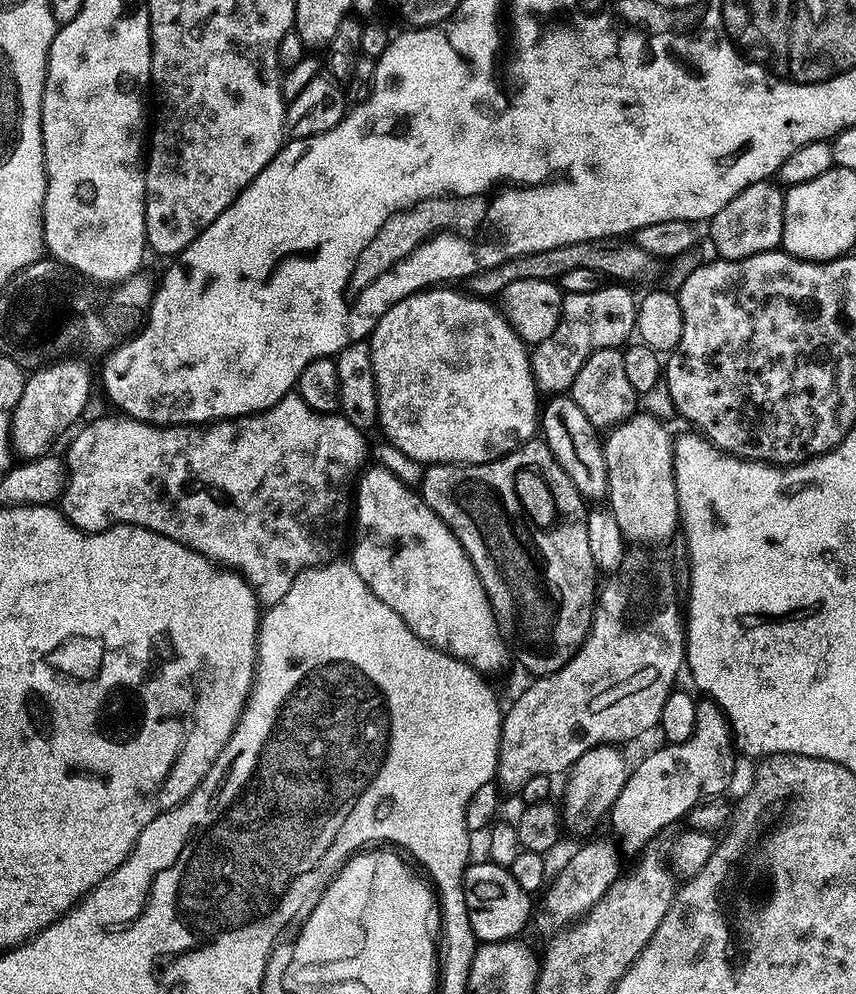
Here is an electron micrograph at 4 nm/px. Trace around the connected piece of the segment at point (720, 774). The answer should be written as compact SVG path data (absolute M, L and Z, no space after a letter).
M711 698L697 703L694 734L690 734L686 742L665 743L663 747L650 753L637 768L629 771L628 781L612 803L610 821L620 831L619 839L625 849L647 849L651 845L648 843L663 828L670 827L675 820L681 821L698 801L724 796L736 772L737 749L732 730L728 727L724 711Z

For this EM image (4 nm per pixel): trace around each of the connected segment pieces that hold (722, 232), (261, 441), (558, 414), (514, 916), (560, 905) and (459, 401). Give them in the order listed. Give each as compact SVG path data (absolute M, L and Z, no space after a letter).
M766 179L734 194L734 198L730 198L730 202L726 202L707 225L712 244L716 247L715 255L721 260L741 260L779 249L784 225L784 193L785 189L779 183Z
M289 394L265 412L256 412L253 416L238 416L230 420L217 419L203 426L147 424L134 420L131 416L112 415L116 416L104 416L101 420L90 421L73 438L72 445L68 448L68 485L64 487L64 495L60 497L58 504L66 519L76 528L81 528L83 532L101 532L113 528L116 524L133 524L146 530L154 530L166 538L174 538L174 542L182 542L182 546L240 575L252 588L257 601L264 606L278 603L282 594L290 590L294 578L298 578L300 572L305 572L308 568L319 568L321 564L331 564L339 557L336 555L343 550L344 539L347 536L349 539L350 536L350 521L354 516L354 485L362 469L369 463L368 456L370 460L370 444L368 448L368 440L364 437L367 435L361 429L355 428L342 414L319 412L306 406L299 394Z
M556 394L548 405L542 408L542 439L554 454L558 466L566 470L570 482L580 491L585 501L603 501L608 495L608 475L604 461L604 445L598 435L598 429L578 410L571 395Z
M491 862L469 863L464 871L464 901L470 914L470 930L474 930L477 941L511 940L519 937L520 930L527 926L532 912L533 897L518 882L514 882L509 869Z
M589 839L587 842L584 842L589 842L589 844L582 845L561 866L560 873L556 877L554 877L555 875L551 877L550 883L543 893L543 896L545 895L545 910L550 915L564 920L560 922L574 922L578 920L589 908L592 908L600 900L602 894L606 892L608 887L622 875L622 867L620 868L621 845L615 839L613 839L614 841L591 840Z
M433 286L423 292L415 292L413 296L405 296L386 314L380 316L376 328L372 331L370 343L372 345L372 365L376 379L376 397L378 398L378 424L386 435L387 443L398 448L403 454L416 459L423 466L430 464L485 464L513 452L515 448L527 440L533 439L538 432L538 404L536 396L538 389L536 379L532 376L532 361L529 349L519 334L508 324L508 319L491 299L455 292L452 286Z

